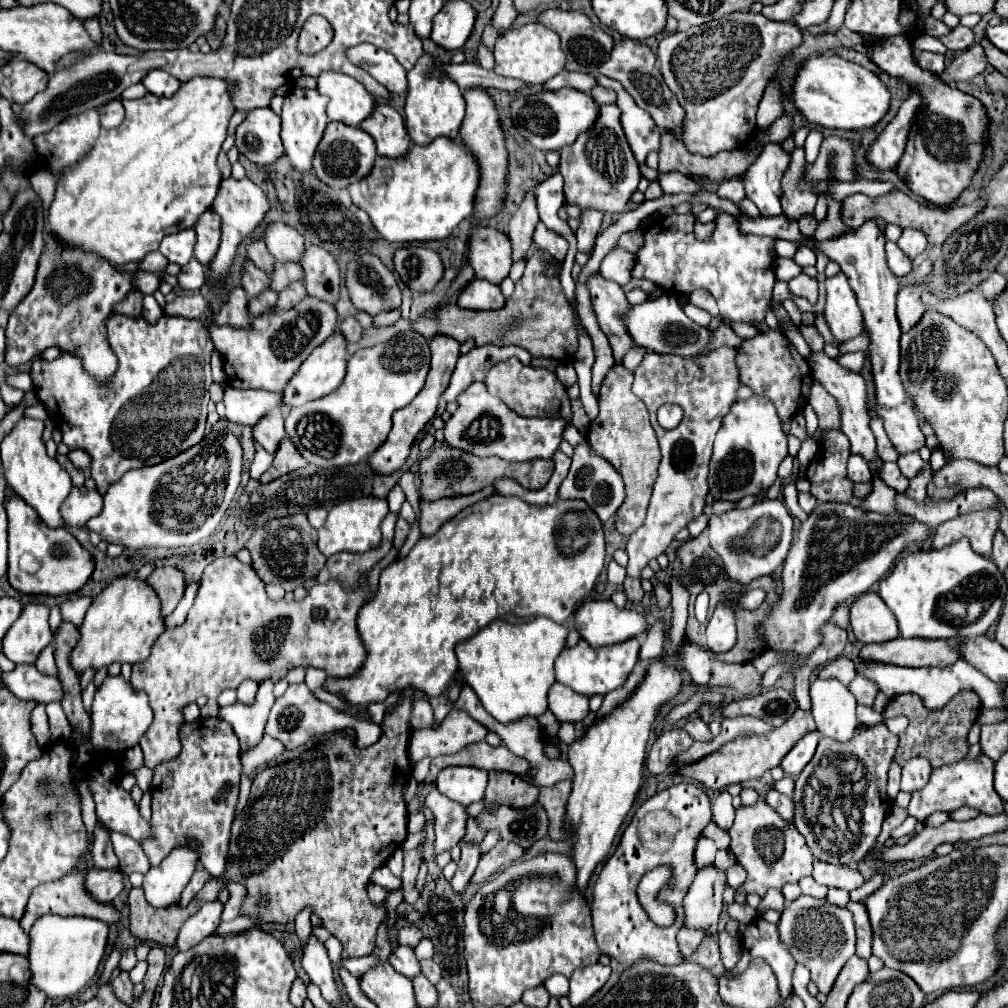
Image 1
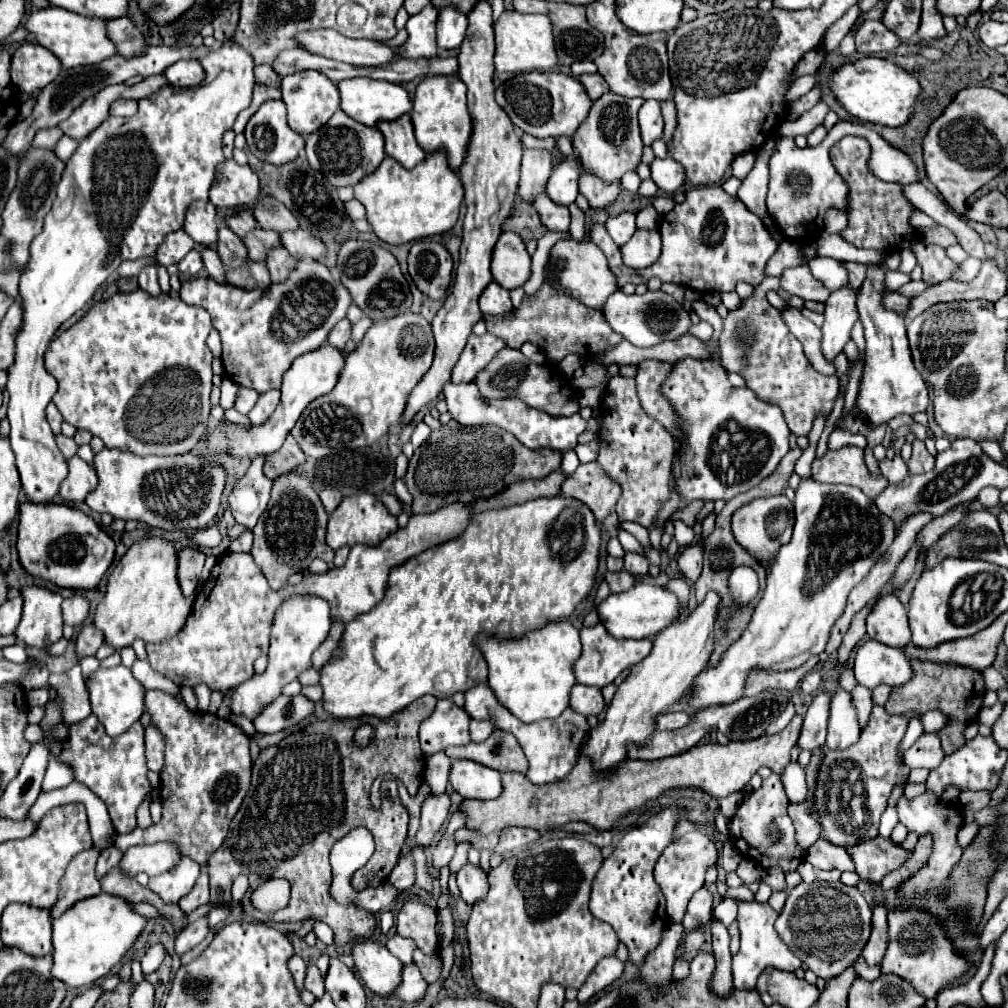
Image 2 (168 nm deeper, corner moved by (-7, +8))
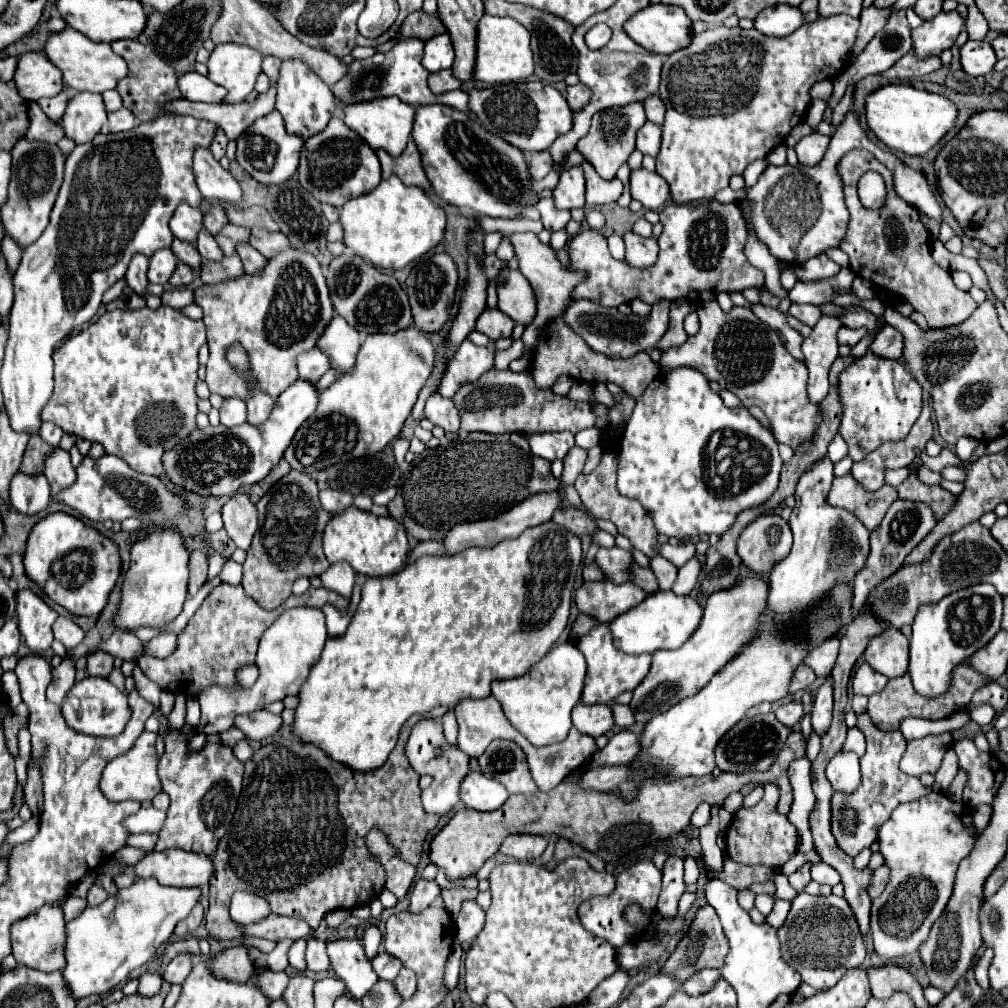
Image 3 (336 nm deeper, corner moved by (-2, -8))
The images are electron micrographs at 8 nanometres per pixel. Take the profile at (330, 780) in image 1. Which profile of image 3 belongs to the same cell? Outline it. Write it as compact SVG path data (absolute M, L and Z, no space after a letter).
M413 715L401 728L401 736L387 762L381 768L357 772L349 766L335 762L315 744L299 740L277 740L259 748L251 760L245 762L243 792L239 796L239 806L235 810L233 824L229 832L219 842L213 856L213 880L209 880L209 910L207 910L207 930L213 938L237 938L237 928L229 918L229 902L233 892L249 890L253 894L265 896L275 914L293 916L305 920L311 930L317 930L323 914L337 908L359 908L375 900L385 888L385 868L369 852L365 836L373 826L385 824L389 840L397 844L401 856L413 866L419 864L423 854L423 844L431 830L437 826L437 818L425 814L421 808L421 788L419 774L411 768L405 758L405 742L411 728L421 720L421 715Z

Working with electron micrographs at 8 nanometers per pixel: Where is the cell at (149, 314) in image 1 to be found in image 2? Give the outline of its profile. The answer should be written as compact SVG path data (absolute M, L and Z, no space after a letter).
M152 264L152 266L146 266L140 274L138 274L138 282L140 282L140 288L144 292L150 292L152 296L160 294L160 286L158 286L158 264Z

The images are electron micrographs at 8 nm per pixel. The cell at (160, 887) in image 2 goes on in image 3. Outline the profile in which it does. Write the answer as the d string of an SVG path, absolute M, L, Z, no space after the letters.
M137 880L131 888L123 888L119 890L117 898L109 896L109 900L105 900L99 906L87 906L75 920L67 922L65 926L65 968L61 970L65 984L69 988L69 994L79 1000L79 998L87 998L93 994L107 994L113 988L117 988L123 980L127 980L127 976L149 962L149 958L157 952L157 948L161 944L165 944L171 934L173 928L179 920L187 918L189 912L193 910L193 906L199 902L199 888L173 888L173 886L161 886L157 880Z

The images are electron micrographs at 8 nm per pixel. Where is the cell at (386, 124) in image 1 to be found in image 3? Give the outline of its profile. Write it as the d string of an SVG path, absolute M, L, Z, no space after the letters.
M409 140L407 148L405 148L405 152L401 152L401 156L389 156L385 150L377 150L377 156L383 166L383 178L389 178L391 174L395 174L407 186L419 186L423 190L431 188L429 180L421 168L419 150L413 140Z

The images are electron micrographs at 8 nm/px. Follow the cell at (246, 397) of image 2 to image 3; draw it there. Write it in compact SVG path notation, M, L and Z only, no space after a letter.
M225 398L225 402L223 402L219 412L221 412L221 424L225 424L229 428L247 422L245 402L239 400L239 398Z

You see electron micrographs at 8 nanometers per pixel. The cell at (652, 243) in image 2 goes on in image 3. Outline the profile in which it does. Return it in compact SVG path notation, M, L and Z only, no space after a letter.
M658 222L654 225L651 238L643 238L635 232L625 232L623 240L627 246L627 254L625 254L625 262L633 268L649 268L655 264L657 260L659 246L657 238L663 230L663 225Z

